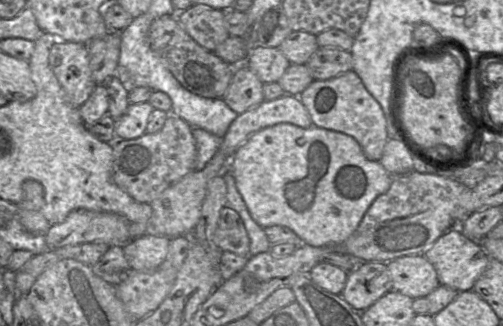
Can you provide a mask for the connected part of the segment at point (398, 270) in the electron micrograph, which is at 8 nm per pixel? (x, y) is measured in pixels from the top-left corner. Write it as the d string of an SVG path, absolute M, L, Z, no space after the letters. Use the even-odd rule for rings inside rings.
M424 255L395 258L387 263L392 289L414 298L427 297L440 282L434 266Z

